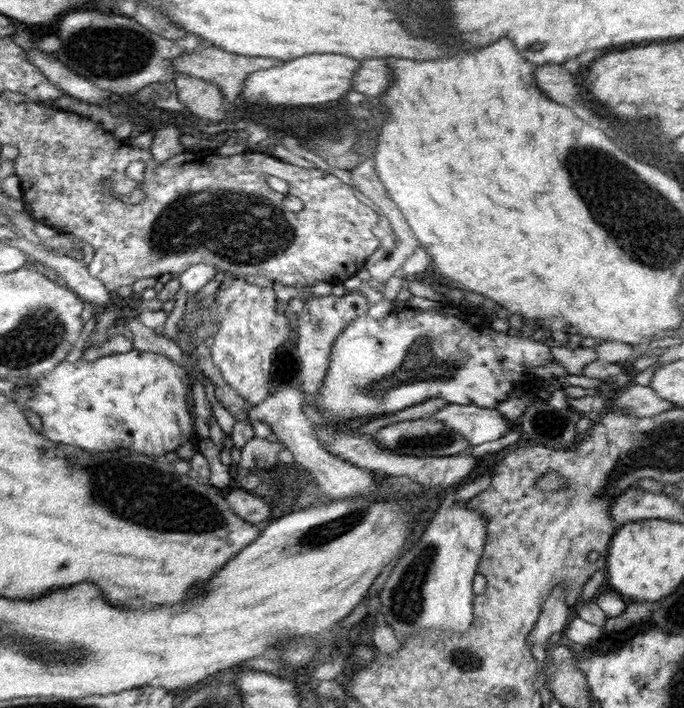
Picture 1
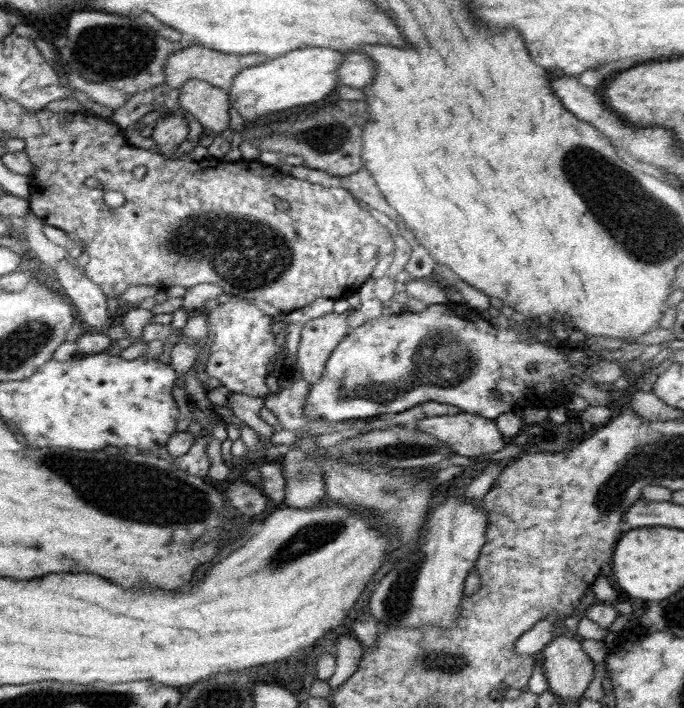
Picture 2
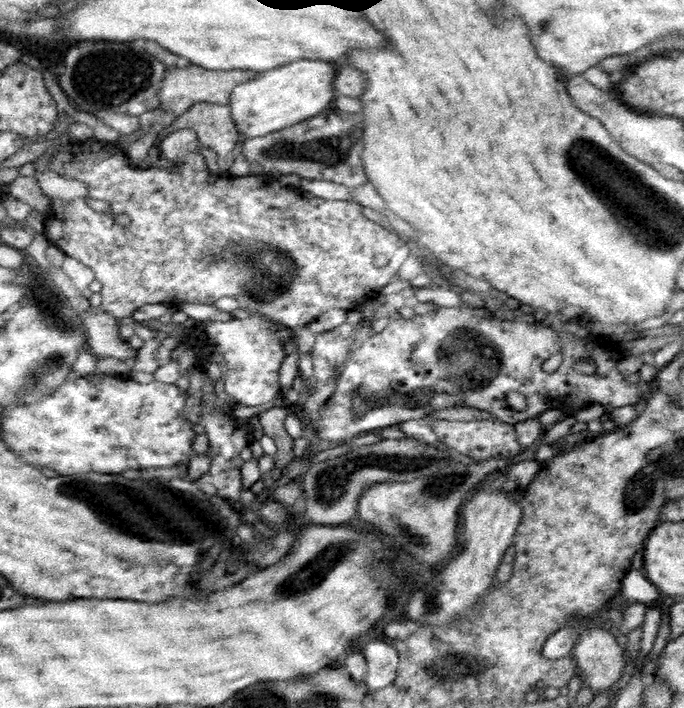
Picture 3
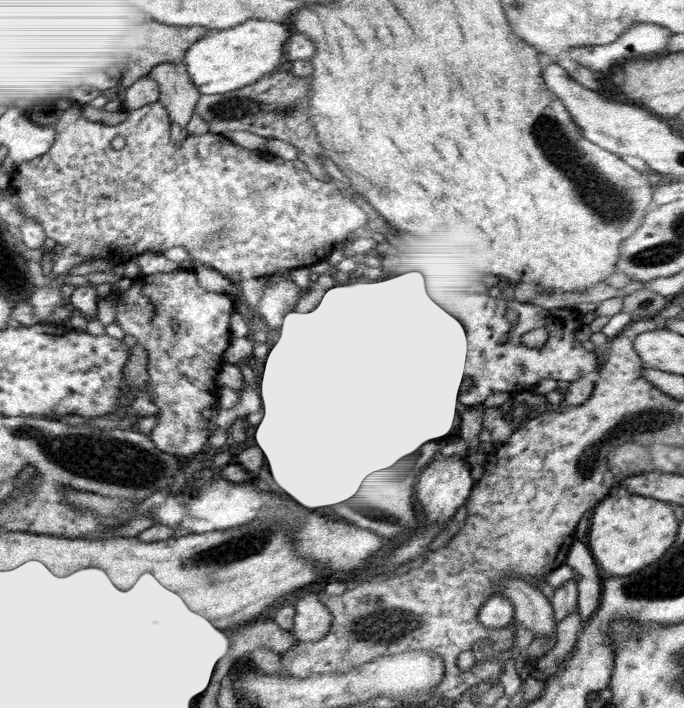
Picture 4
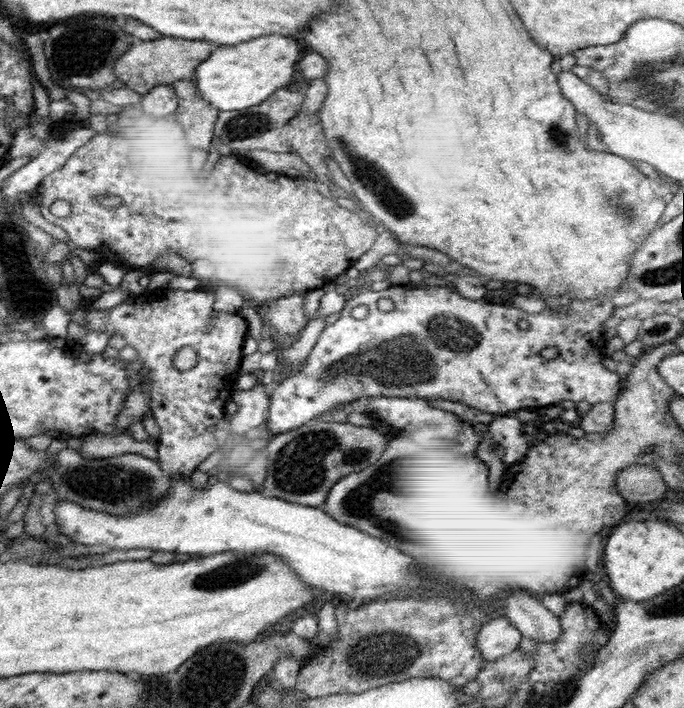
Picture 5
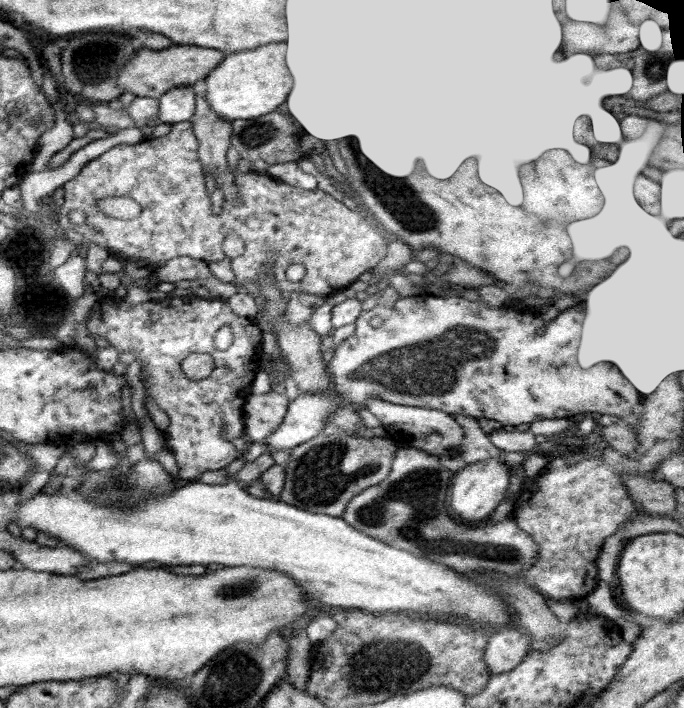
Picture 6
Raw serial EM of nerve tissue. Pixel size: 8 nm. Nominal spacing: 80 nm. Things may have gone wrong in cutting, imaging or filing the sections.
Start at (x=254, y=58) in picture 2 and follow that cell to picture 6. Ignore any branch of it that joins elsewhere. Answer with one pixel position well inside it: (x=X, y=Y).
(x=150, y=73)

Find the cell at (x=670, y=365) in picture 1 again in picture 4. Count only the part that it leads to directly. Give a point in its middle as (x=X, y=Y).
(x=669, y=351)

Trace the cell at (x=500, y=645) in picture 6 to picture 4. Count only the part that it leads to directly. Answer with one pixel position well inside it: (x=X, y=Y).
(x=499, y=613)

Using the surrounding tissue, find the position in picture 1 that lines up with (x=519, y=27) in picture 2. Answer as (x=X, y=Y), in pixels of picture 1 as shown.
(x=514, y=23)

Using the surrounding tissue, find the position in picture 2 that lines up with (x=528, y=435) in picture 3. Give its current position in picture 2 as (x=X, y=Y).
(x=506, y=433)

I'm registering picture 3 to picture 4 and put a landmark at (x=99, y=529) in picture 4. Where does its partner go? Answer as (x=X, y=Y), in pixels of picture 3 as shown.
(x=154, y=586)

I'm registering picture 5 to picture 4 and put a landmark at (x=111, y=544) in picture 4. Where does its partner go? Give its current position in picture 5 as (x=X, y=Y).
(x=123, y=570)

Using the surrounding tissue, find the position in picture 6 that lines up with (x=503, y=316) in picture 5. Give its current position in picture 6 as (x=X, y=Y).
(x=519, y=326)

